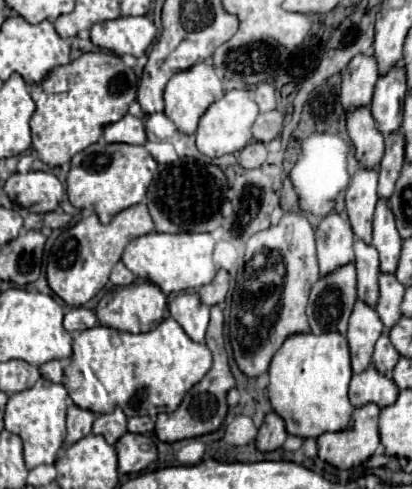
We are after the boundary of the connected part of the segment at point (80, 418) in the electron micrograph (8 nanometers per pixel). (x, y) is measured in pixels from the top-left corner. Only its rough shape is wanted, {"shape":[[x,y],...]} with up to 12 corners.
{"shape":[[67,407],[67,445],[89,435],[97,415]]}

